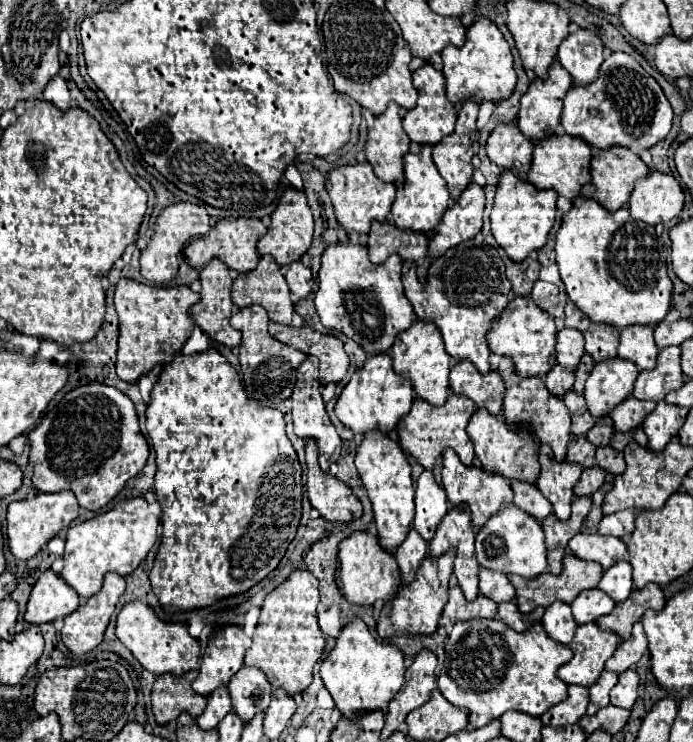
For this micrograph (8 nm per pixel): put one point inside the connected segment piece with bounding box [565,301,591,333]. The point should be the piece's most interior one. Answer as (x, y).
(573, 319)

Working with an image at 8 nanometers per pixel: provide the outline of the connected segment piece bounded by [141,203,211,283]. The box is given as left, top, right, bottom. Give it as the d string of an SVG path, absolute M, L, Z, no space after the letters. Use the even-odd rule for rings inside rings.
M175 203L165 207L157 217L155 235L151 237L147 249L141 253L141 275L151 283L169 283L171 279L175 279L181 263L181 253L189 243L189 239L203 237L209 233L209 229L211 229L211 219L203 205Z

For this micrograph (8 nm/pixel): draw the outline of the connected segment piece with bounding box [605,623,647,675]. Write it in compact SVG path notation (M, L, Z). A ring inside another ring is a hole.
M635 623L635 625L633 625L633 635L631 635L631 639L619 643L615 655L607 661L605 669L621 675L623 671L631 669L631 667L643 657L645 651L647 651L647 637L645 637L645 633L643 633L643 625L641 625L641 623Z

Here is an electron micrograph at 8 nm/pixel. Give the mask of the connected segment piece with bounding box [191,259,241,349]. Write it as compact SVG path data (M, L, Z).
M209 261L205 265L205 269L201 271L201 299L199 303L191 309L191 317L195 321L195 325L211 339L211 341L217 341L229 349L237 347L241 343L241 333L235 331L231 325L229 325L229 319L233 315L233 303L231 303L231 277L229 277L229 269L219 261Z

